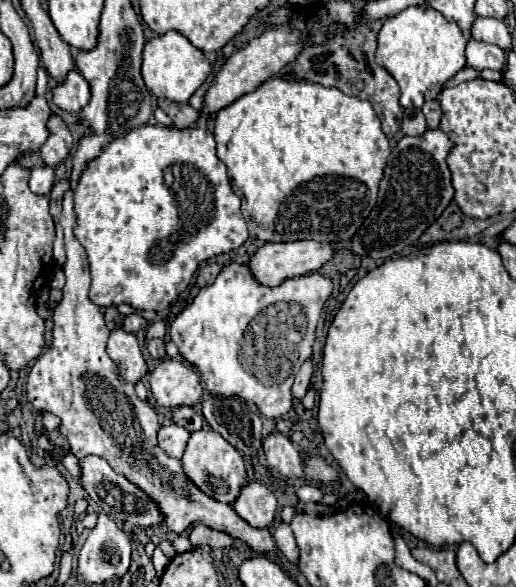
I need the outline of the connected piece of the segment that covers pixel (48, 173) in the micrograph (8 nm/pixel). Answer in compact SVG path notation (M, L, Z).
M37 166L31 168L31 180L29 180L29 188L39 194L39 196L47 196L53 188L55 182L55 170L49 166Z

